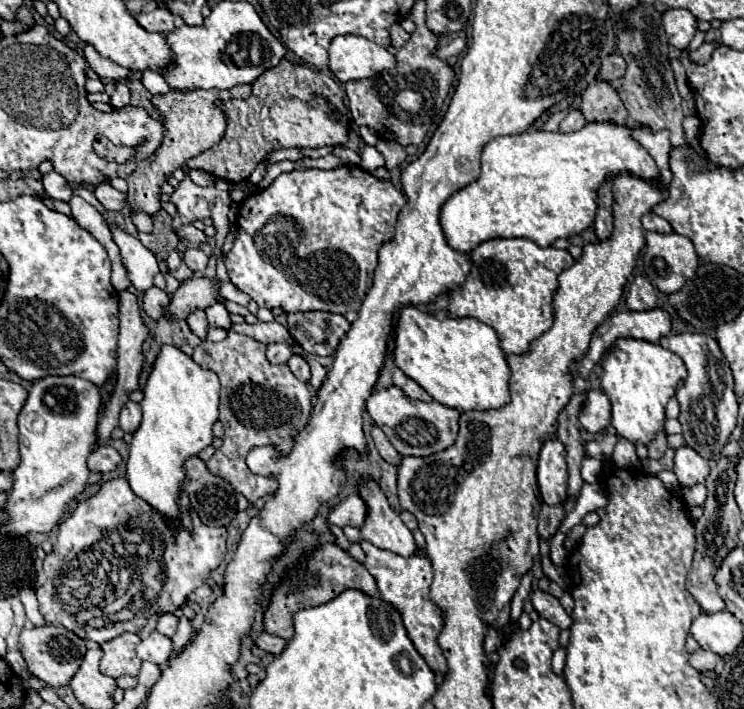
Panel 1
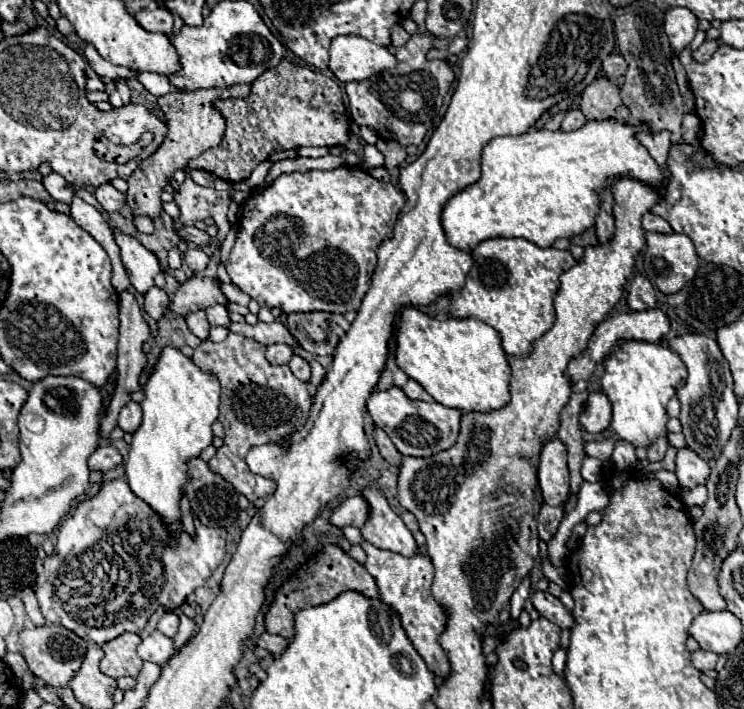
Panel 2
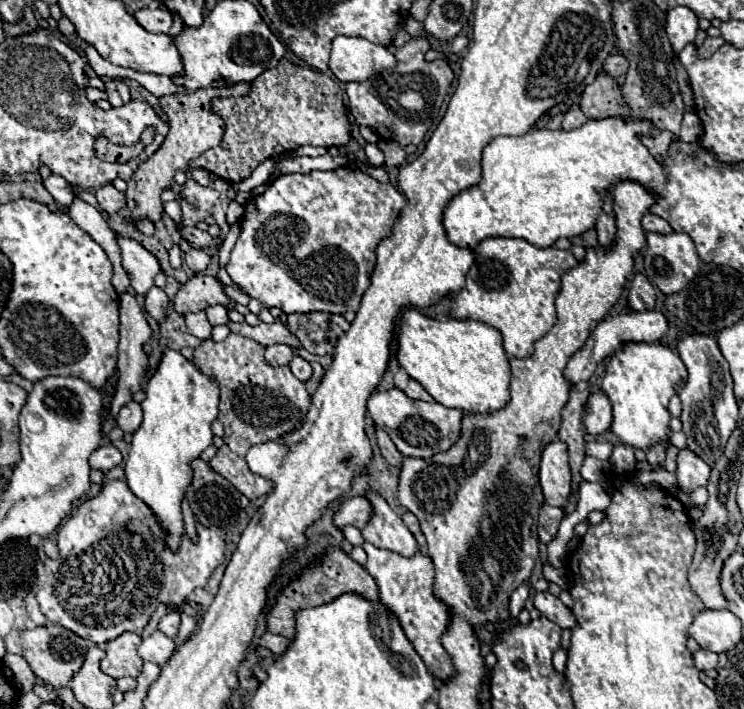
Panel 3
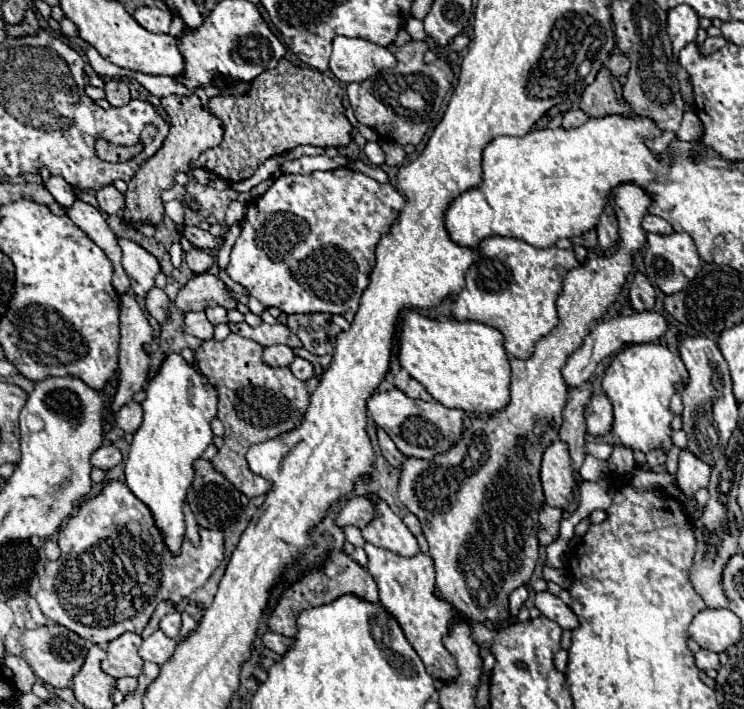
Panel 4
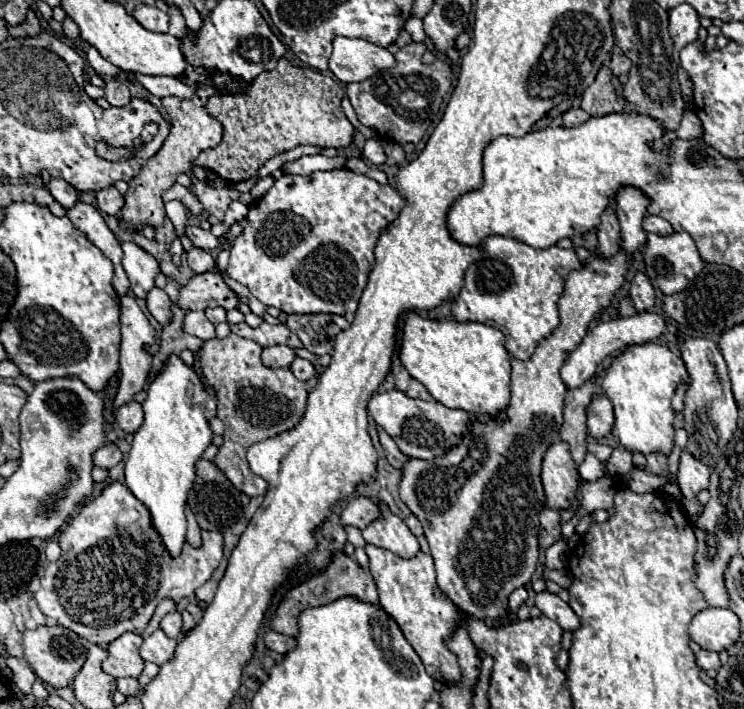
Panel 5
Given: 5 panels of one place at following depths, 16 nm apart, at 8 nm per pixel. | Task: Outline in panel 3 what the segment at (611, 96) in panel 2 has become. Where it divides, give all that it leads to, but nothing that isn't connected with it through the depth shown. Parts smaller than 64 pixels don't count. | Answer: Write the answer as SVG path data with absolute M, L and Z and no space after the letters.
M604 72L598 74L598 78L582 92L580 110L586 114L586 118L630 118L630 108L622 102L620 86L616 80L606 76Z

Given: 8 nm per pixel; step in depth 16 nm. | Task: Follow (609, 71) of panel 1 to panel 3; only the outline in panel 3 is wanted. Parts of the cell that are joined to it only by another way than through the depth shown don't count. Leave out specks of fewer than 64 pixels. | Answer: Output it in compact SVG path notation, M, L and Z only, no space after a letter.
M610 54L608 60L604 60L602 70L608 72L608 76L612 76L612 78L620 78L620 76L626 74L628 62L626 62L626 58L622 54Z

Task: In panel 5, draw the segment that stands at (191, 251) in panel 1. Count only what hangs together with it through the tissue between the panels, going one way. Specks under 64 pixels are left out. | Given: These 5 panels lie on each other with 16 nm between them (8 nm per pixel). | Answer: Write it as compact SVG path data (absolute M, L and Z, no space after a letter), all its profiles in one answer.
M192 248L188 254L188 266L196 272L196 274L202 274L202 272L208 272L212 266L214 266L214 258L212 254L208 254L206 250L202 248Z

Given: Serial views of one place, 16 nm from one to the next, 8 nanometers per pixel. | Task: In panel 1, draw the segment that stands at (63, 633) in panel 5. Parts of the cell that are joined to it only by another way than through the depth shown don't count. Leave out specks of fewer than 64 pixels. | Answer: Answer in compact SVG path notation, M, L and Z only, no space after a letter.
M48 624L40 628L30 628L30 630L24 628L20 632L20 646L22 646L22 656L28 664L28 670L52 688L66 686L72 680L86 652L84 640L78 638L74 632L66 630L64 626L48 626Z

